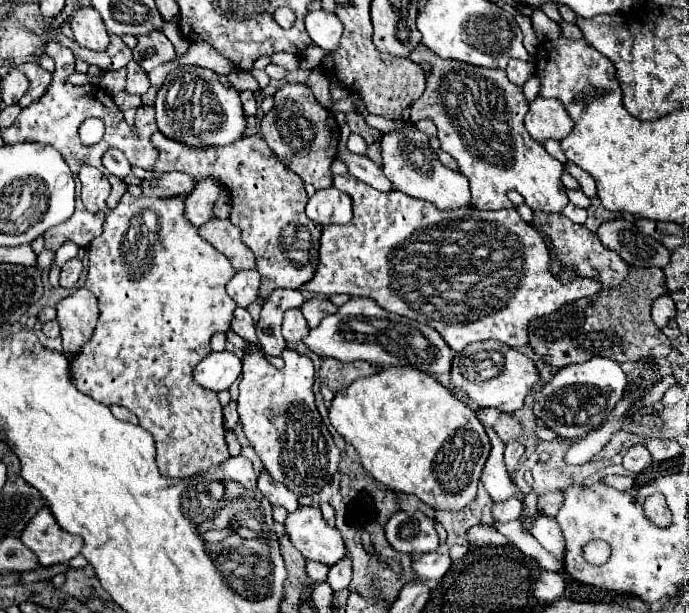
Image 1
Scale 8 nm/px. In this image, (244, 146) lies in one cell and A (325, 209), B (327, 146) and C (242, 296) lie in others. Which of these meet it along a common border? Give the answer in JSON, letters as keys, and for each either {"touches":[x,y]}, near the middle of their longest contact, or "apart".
{"A":{"touches":[309,217]},"B":{"touches":[279,159]},"C":{"touches":[259,282]}}

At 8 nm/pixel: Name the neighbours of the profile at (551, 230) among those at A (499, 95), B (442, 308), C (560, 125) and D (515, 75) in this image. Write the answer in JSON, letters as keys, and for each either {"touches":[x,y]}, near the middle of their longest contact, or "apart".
{"A":{"touches":[548,211]},"B":{"touches":[548,268]},"C":"apart","D":"apart"}

